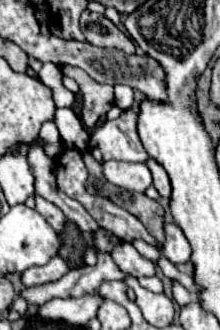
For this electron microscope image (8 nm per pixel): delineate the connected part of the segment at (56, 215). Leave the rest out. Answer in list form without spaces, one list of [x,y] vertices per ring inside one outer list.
[[[36,195],[36,211],[48,219],[48,223],[52,225],[52,229],[60,235],[64,225],[66,225],[66,219],[64,219],[64,213],[54,205],[54,203],[48,203],[46,199],[42,199],[40,195]]]

